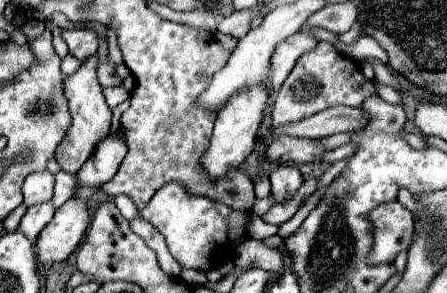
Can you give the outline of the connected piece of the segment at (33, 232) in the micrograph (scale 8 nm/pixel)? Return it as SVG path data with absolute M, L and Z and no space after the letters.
M44 203L44 205L36 205L36 207L30 207L26 211L26 215L22 217L20 225L18 225L18 231L24 233L32 243L36 243L40 231L48 225L48 221L52 219L54 215L54 207L52 203Z

